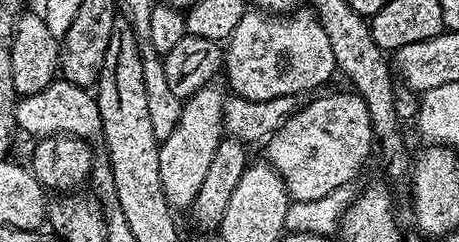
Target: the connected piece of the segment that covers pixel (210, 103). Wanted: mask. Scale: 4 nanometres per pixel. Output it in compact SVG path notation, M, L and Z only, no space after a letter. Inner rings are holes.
M215 87L196 91L196 95L185 98L180 111L176 131L164 138L158 147L160 155L160 183L164 187L166 202L178 211L189 210L206 178L212 155L224 136L222 107L224 96Z

